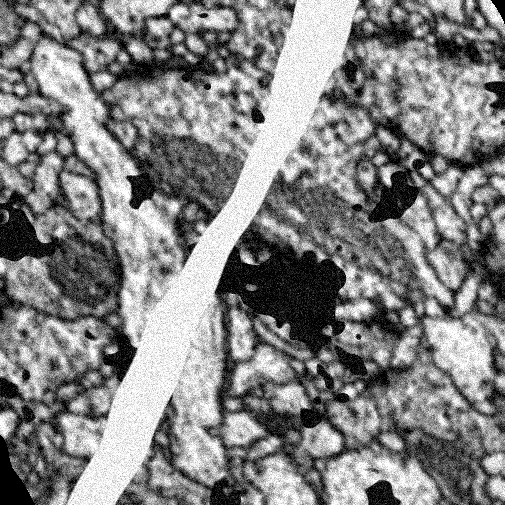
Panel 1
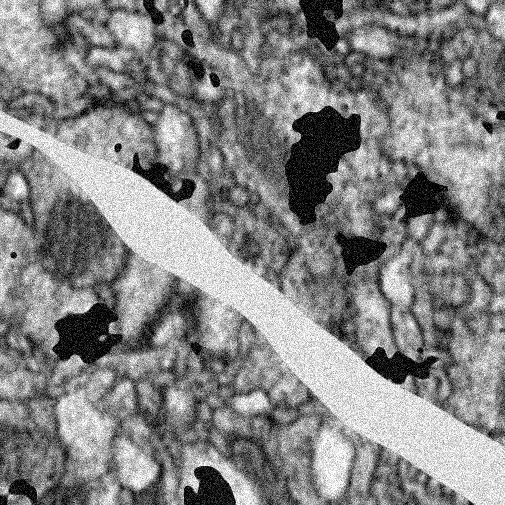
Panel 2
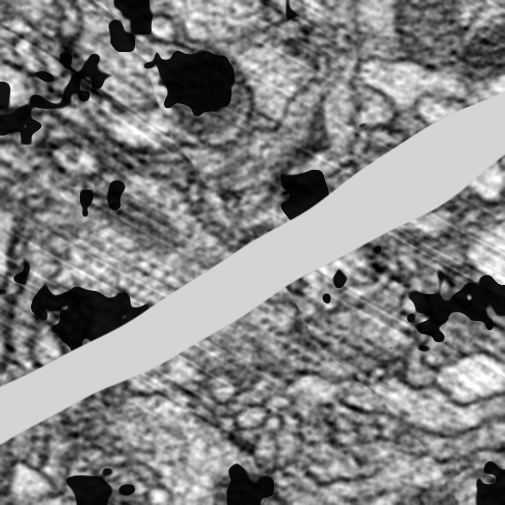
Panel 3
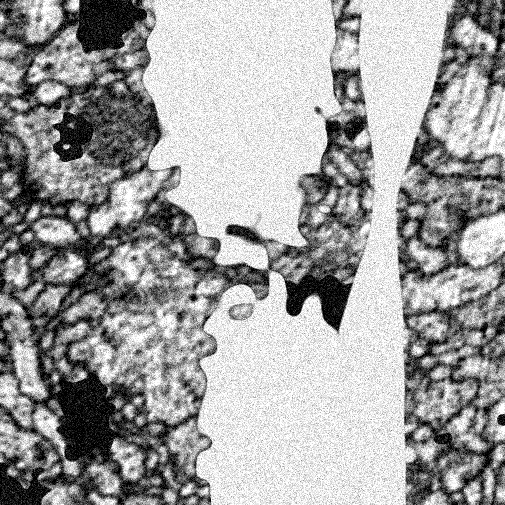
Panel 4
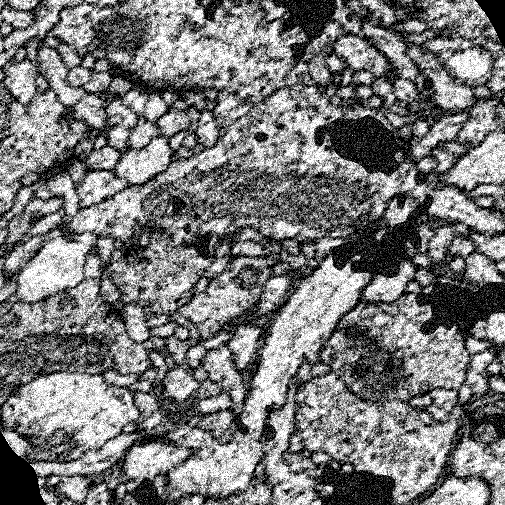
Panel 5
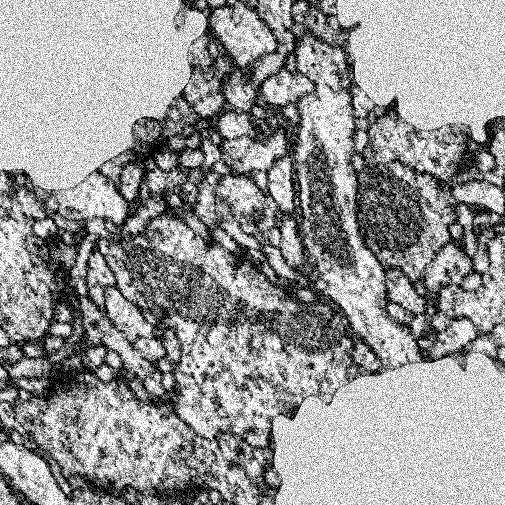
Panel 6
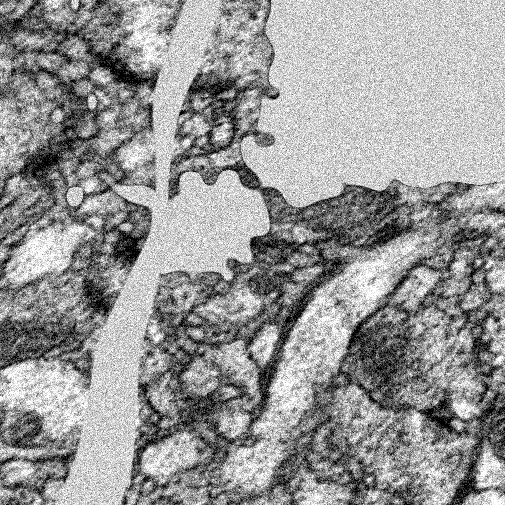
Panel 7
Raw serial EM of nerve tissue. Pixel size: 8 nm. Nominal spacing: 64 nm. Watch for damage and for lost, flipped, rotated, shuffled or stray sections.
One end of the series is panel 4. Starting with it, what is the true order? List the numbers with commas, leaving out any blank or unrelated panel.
4, 3, 2, 5, 7, 1, 6

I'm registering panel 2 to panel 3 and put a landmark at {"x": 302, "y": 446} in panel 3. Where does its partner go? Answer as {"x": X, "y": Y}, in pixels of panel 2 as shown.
{"x": 455, "y": 275}

